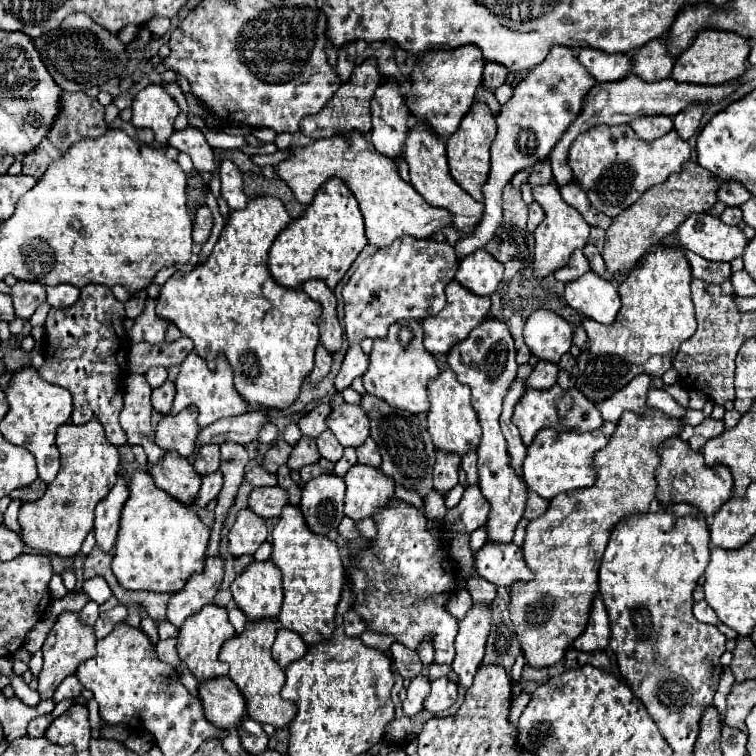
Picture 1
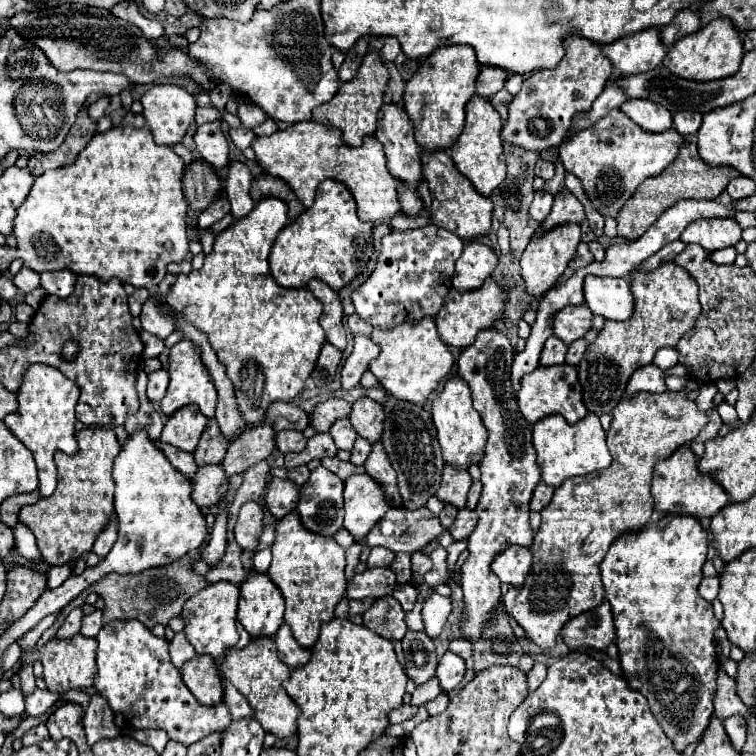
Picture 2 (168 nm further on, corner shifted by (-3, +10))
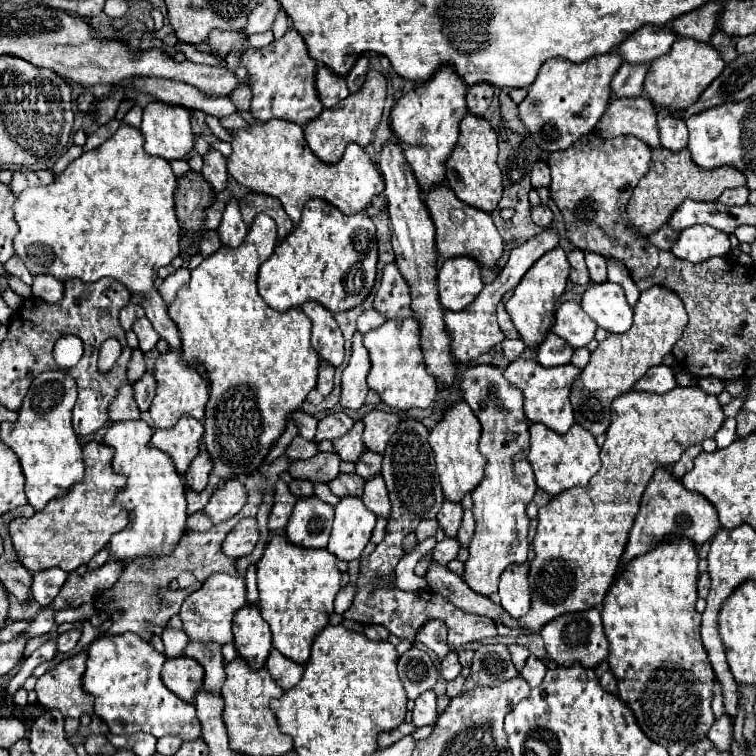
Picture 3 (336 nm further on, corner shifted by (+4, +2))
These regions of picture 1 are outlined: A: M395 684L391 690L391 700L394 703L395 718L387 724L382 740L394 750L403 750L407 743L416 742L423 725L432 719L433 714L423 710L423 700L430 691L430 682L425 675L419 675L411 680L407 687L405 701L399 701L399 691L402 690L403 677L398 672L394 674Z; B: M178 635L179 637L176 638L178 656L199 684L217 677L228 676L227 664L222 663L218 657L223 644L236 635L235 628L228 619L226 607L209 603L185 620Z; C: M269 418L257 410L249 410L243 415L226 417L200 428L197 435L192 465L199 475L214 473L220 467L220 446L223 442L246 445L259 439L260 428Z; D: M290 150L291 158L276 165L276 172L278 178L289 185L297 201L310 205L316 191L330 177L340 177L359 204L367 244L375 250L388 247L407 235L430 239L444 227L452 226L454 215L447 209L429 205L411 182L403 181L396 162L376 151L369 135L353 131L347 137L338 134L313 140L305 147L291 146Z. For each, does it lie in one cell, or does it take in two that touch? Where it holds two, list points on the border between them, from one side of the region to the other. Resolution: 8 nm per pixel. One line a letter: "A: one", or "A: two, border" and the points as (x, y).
A: two, border (402, 702), (401, 710), (407, 716), (422, 710)
B: one
C: two, border (220, 445), (216, 443), (204, 444), (192, 459)
D: one

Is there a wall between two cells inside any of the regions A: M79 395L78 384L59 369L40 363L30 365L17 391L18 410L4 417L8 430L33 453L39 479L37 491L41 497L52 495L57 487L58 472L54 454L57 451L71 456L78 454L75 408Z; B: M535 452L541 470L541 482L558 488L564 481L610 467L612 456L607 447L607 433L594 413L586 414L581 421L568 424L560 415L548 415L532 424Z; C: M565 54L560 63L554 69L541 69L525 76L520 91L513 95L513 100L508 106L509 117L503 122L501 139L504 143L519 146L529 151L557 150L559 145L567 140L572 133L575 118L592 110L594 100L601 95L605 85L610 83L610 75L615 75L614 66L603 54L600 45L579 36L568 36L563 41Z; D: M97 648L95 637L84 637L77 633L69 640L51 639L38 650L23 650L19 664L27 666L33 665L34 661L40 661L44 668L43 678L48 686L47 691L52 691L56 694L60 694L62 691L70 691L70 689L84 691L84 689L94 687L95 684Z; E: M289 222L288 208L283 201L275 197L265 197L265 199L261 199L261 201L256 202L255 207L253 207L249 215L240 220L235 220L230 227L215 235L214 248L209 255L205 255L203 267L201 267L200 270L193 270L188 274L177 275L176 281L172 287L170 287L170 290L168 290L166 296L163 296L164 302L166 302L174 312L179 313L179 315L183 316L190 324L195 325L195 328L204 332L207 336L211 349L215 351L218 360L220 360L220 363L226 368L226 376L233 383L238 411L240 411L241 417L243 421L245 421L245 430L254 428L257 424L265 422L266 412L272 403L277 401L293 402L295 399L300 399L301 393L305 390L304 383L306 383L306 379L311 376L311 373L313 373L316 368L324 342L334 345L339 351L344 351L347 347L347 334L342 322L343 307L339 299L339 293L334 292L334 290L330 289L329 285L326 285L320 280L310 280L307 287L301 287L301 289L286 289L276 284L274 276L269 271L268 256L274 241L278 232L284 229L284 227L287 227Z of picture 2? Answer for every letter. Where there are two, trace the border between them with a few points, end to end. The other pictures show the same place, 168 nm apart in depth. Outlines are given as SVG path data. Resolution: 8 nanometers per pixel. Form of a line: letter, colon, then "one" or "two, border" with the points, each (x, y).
A: one
B: one
C: one
D: one
E: two, border (306, 288), (322, 305), (322, 312), (318, 321), (324, 332), (325, 341)

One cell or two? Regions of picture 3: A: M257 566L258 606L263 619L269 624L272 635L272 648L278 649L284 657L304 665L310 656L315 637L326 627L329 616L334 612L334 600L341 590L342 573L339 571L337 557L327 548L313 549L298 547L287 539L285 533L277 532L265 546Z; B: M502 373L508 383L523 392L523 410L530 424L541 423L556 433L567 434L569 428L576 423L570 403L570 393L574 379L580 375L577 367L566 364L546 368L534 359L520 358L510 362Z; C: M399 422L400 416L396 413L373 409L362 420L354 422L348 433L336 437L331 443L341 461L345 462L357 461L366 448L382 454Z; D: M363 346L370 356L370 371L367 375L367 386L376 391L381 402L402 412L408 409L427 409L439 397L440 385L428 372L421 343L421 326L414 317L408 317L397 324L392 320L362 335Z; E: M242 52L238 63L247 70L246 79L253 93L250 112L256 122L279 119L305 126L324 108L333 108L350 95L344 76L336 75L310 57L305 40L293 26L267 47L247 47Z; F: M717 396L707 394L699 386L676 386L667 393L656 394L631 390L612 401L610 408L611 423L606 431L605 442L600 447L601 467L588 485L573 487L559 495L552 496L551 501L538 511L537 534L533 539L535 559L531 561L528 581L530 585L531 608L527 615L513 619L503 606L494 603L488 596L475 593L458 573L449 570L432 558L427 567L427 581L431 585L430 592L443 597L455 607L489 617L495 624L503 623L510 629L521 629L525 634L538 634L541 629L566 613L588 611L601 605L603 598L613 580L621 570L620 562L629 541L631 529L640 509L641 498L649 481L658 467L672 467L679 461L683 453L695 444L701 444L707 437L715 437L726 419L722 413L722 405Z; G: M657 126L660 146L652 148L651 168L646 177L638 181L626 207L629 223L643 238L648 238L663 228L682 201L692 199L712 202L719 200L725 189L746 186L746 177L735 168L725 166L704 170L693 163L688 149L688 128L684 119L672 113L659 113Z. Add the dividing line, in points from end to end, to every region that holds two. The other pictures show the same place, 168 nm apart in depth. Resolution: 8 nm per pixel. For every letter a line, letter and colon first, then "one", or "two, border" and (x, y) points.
A: one
B: one
C: two, border (362, 420), (361, 440), (365, 448)
D: one
E: two, border (318, 64), (315, 72), (315, 87), (318, 98), (324, 107)
F: one
G: two, border (660, 146), (673, 151), (684, 147), (687, 148)

